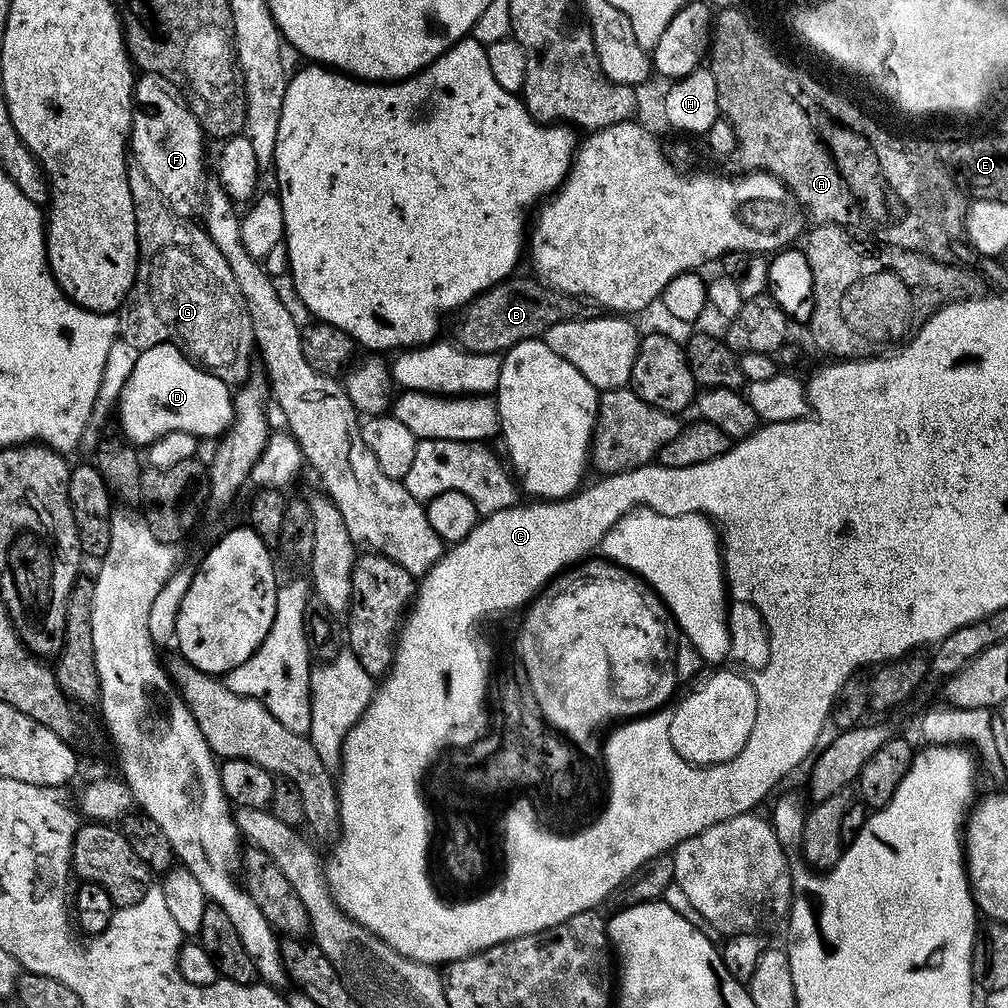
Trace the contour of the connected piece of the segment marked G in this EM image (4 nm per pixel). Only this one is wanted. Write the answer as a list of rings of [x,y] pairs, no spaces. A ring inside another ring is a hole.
[[[135,166],[129,167],[128,181],[130,182],[130,194],[134,202],[134,222],[136,223],[136,237],[140,247],[140,261],[136,267],[135,281],[132,283],[128,296],[118,312],[120,317],[120,338],[129,342],[129,344],[140,351],[153,348],[157,344],[173,343],[183,352],[185,359],[189,359],[199,367],[213,372],[223,384],[229,386],[243,385],[253,375],[252,356],[254,360],[254,353],[258,347],[254,338],[254,330],[252,329],[250,310],[246,310],[246,298],[242,298],[242,290],[238,290],[238,282],[234,282],[234,274],[230,274],[230,266],[226,266],[226,258],[222,258],[222,250],[218,250],[218,246],[214,246],[212,239],[209,238],[207,232],[204,231],[203,227],[195,219],[179,216],[160,197],[158,190],[154,190],[154,186],[150,186],[150,178],[146,178],[146,174],[142,174],[140,168]]]

